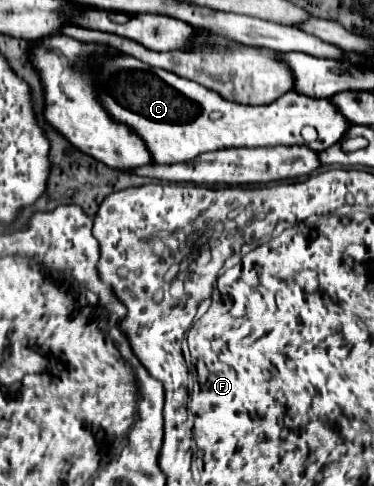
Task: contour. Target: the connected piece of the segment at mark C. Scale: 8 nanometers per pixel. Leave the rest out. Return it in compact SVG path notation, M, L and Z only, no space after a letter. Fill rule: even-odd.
M130 55L104 59L98 73L102 77L102 93L110 115L116 121L134 127L134 131L146 141L150 153L154 153L154 161L162 165L188 163L202 153L230 147L308 145L312 151L320 153L338 143L350 125L328 99L314 99L290 91L270 105L240 105L226 101L196 81L164 69L154 69ZM306 125L318 131L314 143L306 143L300 135Z

